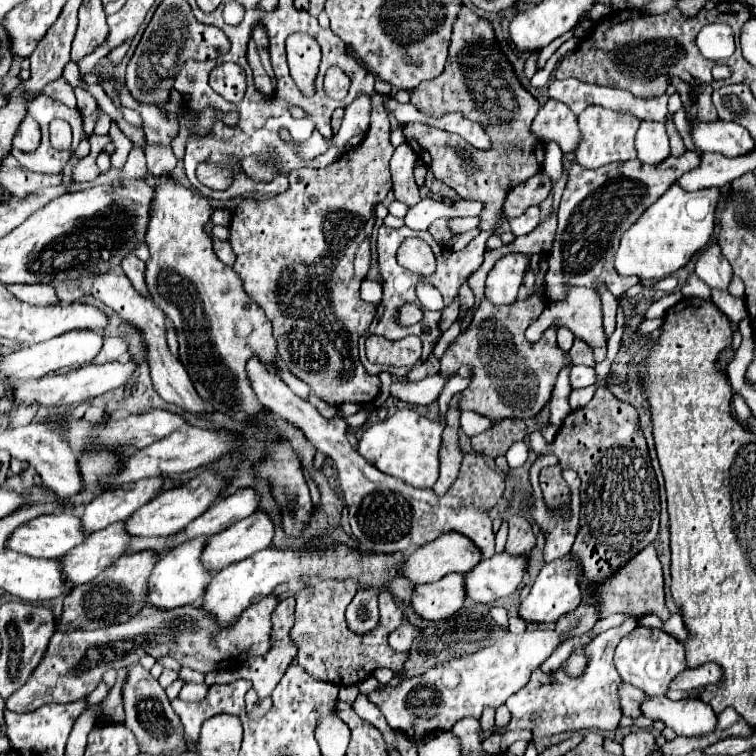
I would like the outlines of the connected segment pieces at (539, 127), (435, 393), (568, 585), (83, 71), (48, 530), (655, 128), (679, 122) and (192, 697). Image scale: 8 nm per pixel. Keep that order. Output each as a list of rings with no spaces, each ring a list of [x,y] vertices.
[[[548,99],[532,121],[534,135],[540,141],[556,141],[564,153],[574,153],[582,141],[576,115],[560,101]]]
[[[436,373],[422,381],[396,379],[390,385],[390,395],[396,397],[398,401],[404,401],[410,405],[430,405],[440,397],[448,379],[450,379],[450,375],[444,375],[444,373]]]
[[[574,553],[562,559],[556,559],[552,563],[546,563],[534,581],[530,595],[520,603],[516,611],[518,617],[522,617],[528,623],[556,623],[562,615],[574,611],[582,599],[580,587],[578,587],[580,575],[582,575],[582,563]]]
[[[100,45],[98,49],[94,49],[88,57],[84,57],[84,59],[78,63],[78,67],[80,67],[80,75],[88,75],[88,73],[92,71],[92,67],[98,63],[98,59],[106,57],[108,53],[110,53],[110,49],[106,49],[106,45]]]
[[[74,513],[42,515],[20,525],[8,539],[6,549],[30,557],[58,559],[86,539],[80,519]]]
[[[642,121],[636,135],[636,151],[642,163],[658,165],[666,157],[670,157],[670,143],[664,123]]]
[[[682,109],[674,115],[674,125],[676,125],[676,129],[678,129],[678,133],[680,133],[686,149],[698,153],[698,149],[694,149],[694,145],[690,145],[690,121],[688,121],[688,117],[686,117],[686,113]]]
[[[187,683],[179,693],[179,699],[189,702],[197,702],[205,698],[209,687],[205,683]]]

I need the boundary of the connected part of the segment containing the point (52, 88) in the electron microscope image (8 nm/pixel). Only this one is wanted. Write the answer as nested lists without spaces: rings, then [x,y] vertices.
[[[58,77],[56,81],[48,83],[48,85],[42,89],[42,95],[52,97],[52,99],[56,99],[56,101],[62,101],[64,105],[68,105],[70,108],[78,109],[77,99],[74,97],[74,89],[72,89],[72,85],[68,85],[68,81],[66,81],[64,77]]]

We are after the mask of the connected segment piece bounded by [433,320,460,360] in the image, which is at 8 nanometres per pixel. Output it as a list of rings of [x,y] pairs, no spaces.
[[[456,320],[451,327],[443,334],[443,336],[438,341],[437,345],[433,350],[433,354],[436,355],[437,359],[441,359],[444,351],[446,351],[448,345],[459,335],[460,333],[460,324]]]

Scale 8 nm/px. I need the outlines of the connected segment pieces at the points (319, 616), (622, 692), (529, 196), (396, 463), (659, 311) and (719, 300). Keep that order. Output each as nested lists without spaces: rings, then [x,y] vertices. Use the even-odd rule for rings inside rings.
[[[328,579],[318,581],[312,587],[304,587],[296,595],[296,613],[294,613],[296,623],[292,627],[292,639],[298,645],[296,661],[312,677],[320,681],[330,681],[336,685],[356,685],[364,681],[378,667],[388,667],[394,673],[400,673],[404,669],[408,653],[396,653],[388,645],[388,630],[393,630],[403,621],[403,614],[390,593],[382,591],[378,597],[380,615],[378,629],[372,629],[370,633],[364,635],[358,635],[348,629],[344,611],[348,607],[348,599],[354,597],[358,587],[360,585],[354,579],[346,581]]]
[[[622,683],[622,689],[618,689],[618,701],[622,705],[622,713],[636,719],[640,717],[640,703],[644,699],[644,693],[640,689],[634,689],[628,683]]]
[[[536,173],[534,177],[530,177],[530,181],[524,181],[522,185],[518,185],[518,189],[512,189],[504,201],[504,213],[508,219],[522,215],[530,205],[540,205],[548,193],[552,189],[550,179],[546,177],[546,173]]]
[[[398,409],[388,419],[368,427],[358,443],[358,453],[364,459],[374,459],[374,467],[386,475],[392,475],[412,487],[426,489],[438,479],[438,449],[442,441],[442,431],[446,427],[446,411],[440,409],[438,421],[430,421],[418,415],[414,409]]]
[[[680,291],[668,294],[662,297],[660,300],[654,302],[647,310],[645,319],[654,319],[664,317],[666,311],[679,303],[683,299],[683,295]]]
[[[712,289],[712,303],[732,321],[732,325],[738,325],[740,319],[746,317],[744,301],[738,299],[738,297],[732,297],[728,291]]]

